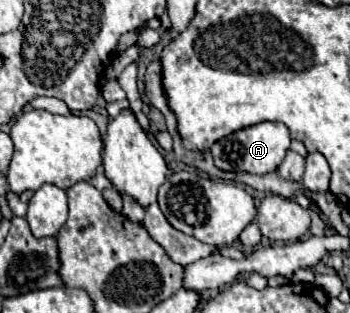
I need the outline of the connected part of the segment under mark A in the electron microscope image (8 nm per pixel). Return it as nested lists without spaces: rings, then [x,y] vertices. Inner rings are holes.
[[[261,122],[261,124],[249,126],[249,128],[237,130],[237,132],[229,134],[227,138],[215,142],[211,146],[211,156],[213,156],[215,166],[223,172],[237,172],[237,174],[249,172],[249,174],[263,176],[263,174],[277,170],[277,166],[283,162],[283,158],[289,150],[289,142],[291,142],[291,138],[289,138],[289,130],[285,124]]]

